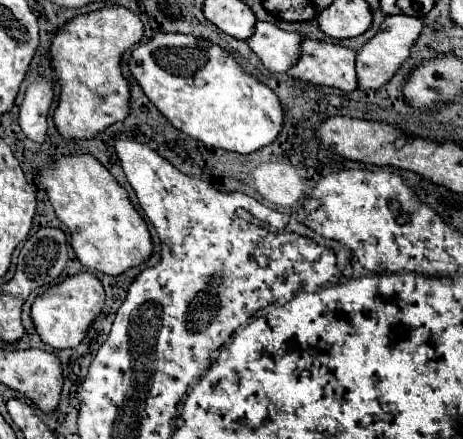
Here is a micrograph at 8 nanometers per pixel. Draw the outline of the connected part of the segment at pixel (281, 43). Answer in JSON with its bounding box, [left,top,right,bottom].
[246,22,302,72]

